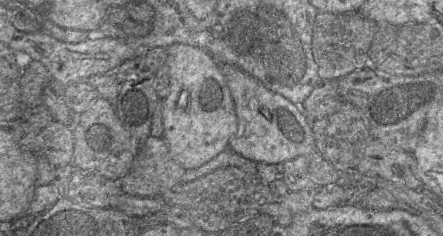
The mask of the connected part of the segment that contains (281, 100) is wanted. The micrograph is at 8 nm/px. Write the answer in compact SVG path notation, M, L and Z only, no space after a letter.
M228 63L220 64L230 89L238 120L238 129L228 149L254 162L280 164L298 156L317 152L311 121L307 114L285 97L264 87L240 69Z

